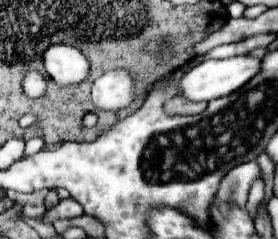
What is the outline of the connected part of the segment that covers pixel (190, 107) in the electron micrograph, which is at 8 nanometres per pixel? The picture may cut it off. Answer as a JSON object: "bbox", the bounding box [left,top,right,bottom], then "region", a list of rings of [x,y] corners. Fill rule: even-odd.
{"bbox":[165,98,207,116],"region":[[[171,98],[165,102],[165,112],[171,116],[191,116],[201,114],[207,108],[207,102],[185,102],[183,98]]]}

